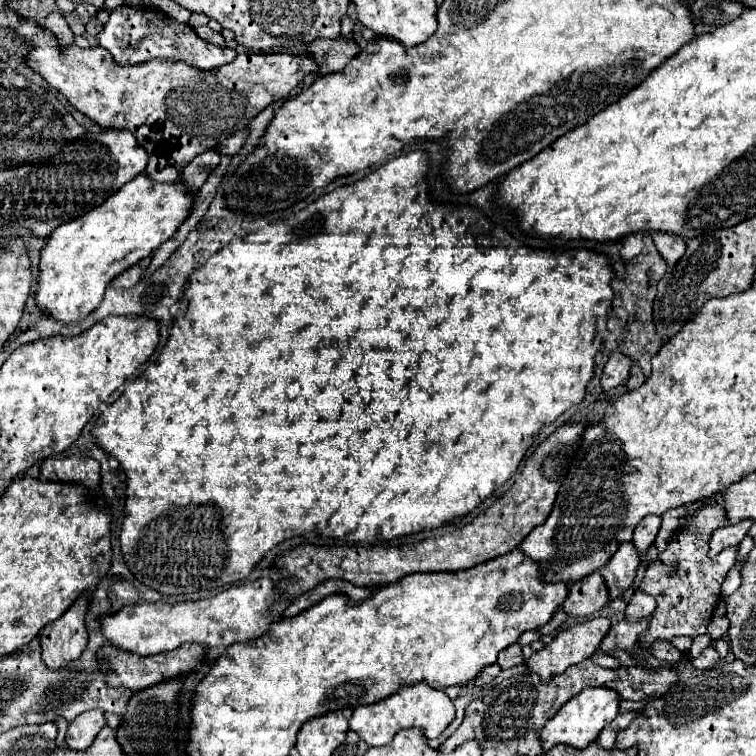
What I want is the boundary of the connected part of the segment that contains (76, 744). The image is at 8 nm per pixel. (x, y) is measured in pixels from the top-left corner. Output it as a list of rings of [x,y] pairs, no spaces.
[[[89,710],[85,714],[79,714],[67,728],[65,744],[71,750],[85,750],[105,724],[107,722],[103,716],[103,710]]]

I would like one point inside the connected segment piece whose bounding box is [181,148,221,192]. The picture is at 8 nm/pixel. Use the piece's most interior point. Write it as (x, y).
(195, 174)

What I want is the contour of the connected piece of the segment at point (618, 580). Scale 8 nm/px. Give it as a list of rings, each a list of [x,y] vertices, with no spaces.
[[[623,542],[617,554],[613,554],[613,558],[601,568],[601,576],[605,580],[611,600],[621,596],[633,584],[637,566],[639,566],[639,552],[631,542]]]

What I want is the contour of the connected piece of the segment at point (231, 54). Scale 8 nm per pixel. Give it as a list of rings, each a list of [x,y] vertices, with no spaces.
[[[133,6],[115,8],[111,12],[109,22],[103,26],[97,38],[99,38],[99,46],[107,48],[119,66],[141,64],[153,58],[169,58],[169,60],[187,62],[201,70],[211,70],[211,68],[231,62],[237,56],[233,48],[227,48],[227,46],[221,48],[221,46],[209,44],[201,40],[189,24],[175,22],[167,14],[151,10],[151,8],[133,8]]]

